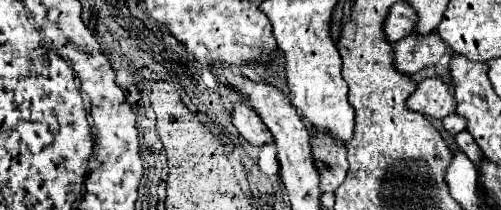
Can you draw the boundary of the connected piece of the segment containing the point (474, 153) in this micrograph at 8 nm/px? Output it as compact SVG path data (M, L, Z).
M462 131L460 135L456 135L456 143L458 143L458 147L460 147L460 151L462 153L466 153L468 155L468 159L476 165L476 169L480 167L480 147L476 145L476 141L474 141L474 137L472 135L468 135L468 131Z

